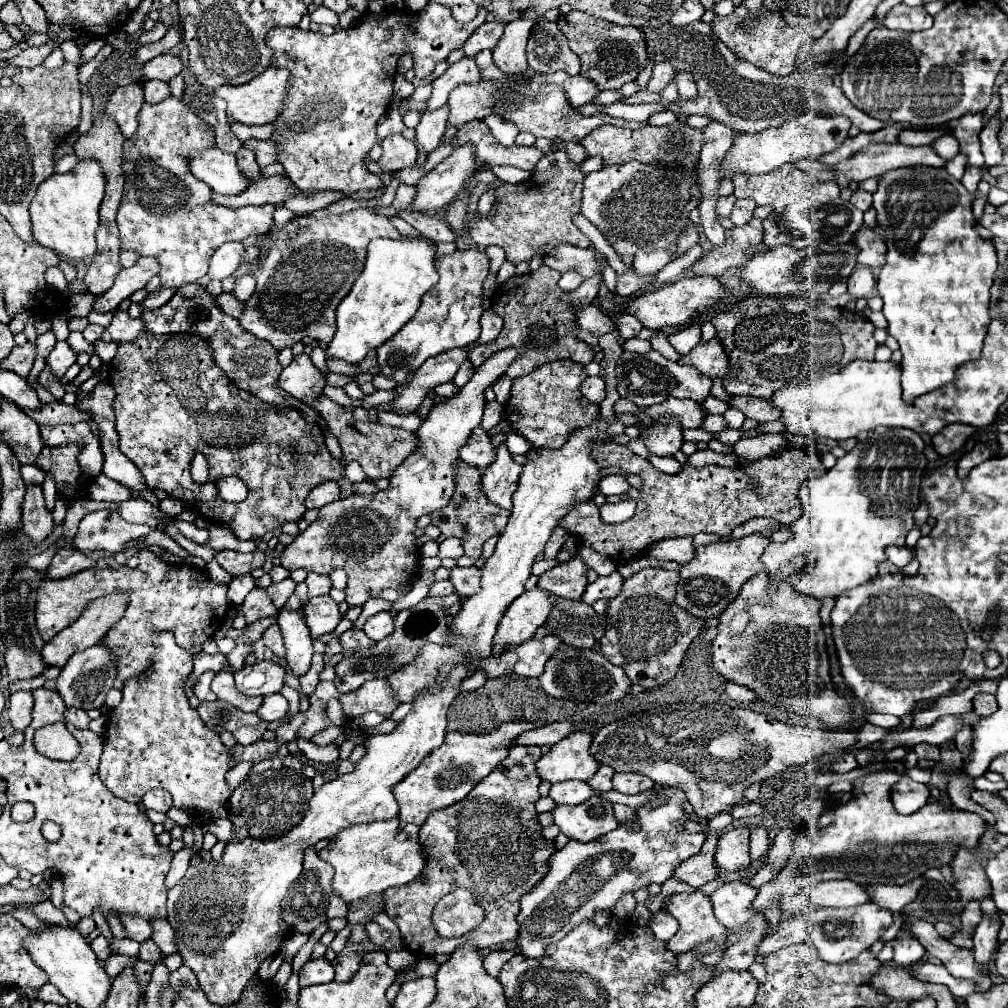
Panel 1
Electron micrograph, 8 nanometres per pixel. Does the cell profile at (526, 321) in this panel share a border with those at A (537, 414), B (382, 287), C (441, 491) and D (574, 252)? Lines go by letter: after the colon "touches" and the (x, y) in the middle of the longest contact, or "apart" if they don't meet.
A: touches (549, 362)
B: apart
C: touches (497, 352)
D: touches (553, 268)

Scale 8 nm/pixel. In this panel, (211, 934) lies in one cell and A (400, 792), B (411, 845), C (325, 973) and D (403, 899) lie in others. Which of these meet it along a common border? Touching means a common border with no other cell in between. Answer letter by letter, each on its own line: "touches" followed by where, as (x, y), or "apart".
A: touches (414, 770)
B: touches (363, 823)
C: apart
D: apart

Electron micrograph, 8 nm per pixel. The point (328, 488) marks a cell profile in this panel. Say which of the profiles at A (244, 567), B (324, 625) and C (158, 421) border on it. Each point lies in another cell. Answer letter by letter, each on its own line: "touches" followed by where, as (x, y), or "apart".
A: apart
B: apart
C: touches (314, 487)

